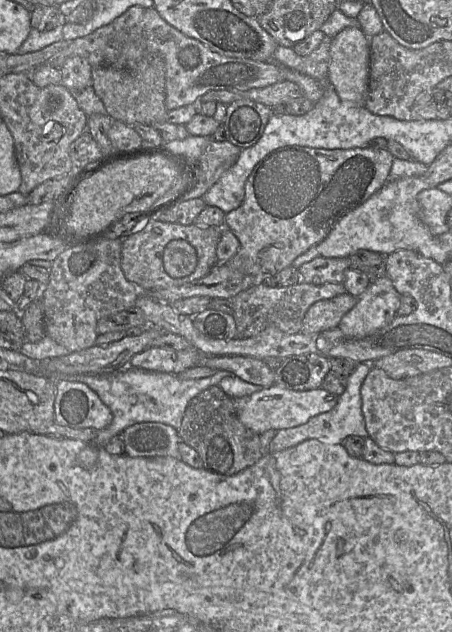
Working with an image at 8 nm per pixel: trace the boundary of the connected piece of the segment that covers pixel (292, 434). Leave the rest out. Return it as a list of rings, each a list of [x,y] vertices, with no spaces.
[[[357,363],[354,371],[348,376],[345,391],[338,397],[338,402],[333,409],[310,418],[306,423],[287,429],[277,430],[270,442],[269,451],[279,452],[294,447],[309,439],[318,440],[324,444],[341,444],[348,436],[368,437],[365,421],[362,413],[361,386],[372,364]]]

